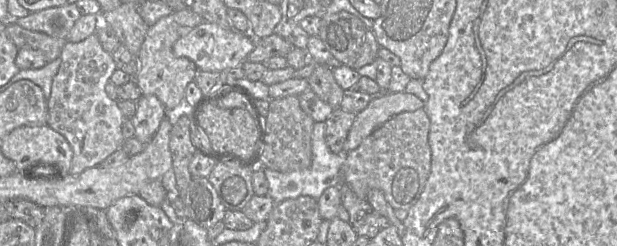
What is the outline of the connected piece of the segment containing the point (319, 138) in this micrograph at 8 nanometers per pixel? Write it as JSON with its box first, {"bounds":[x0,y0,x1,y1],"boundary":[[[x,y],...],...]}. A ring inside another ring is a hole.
{"bounds":[263,122,345,204],"boundary":[[[315,122],[312,130],[312,163],[307,169],[282,173],[263,168],[267,182],[267,195],[278,204],[284,200],[297,198],[299,196],[310,196],[319,199],[322,193],[331,186],[340,188],[342,182],[342,166],[344,164],[345,154],[334,154],[328,147],[325,139],[326,124],[325,122]]]}

